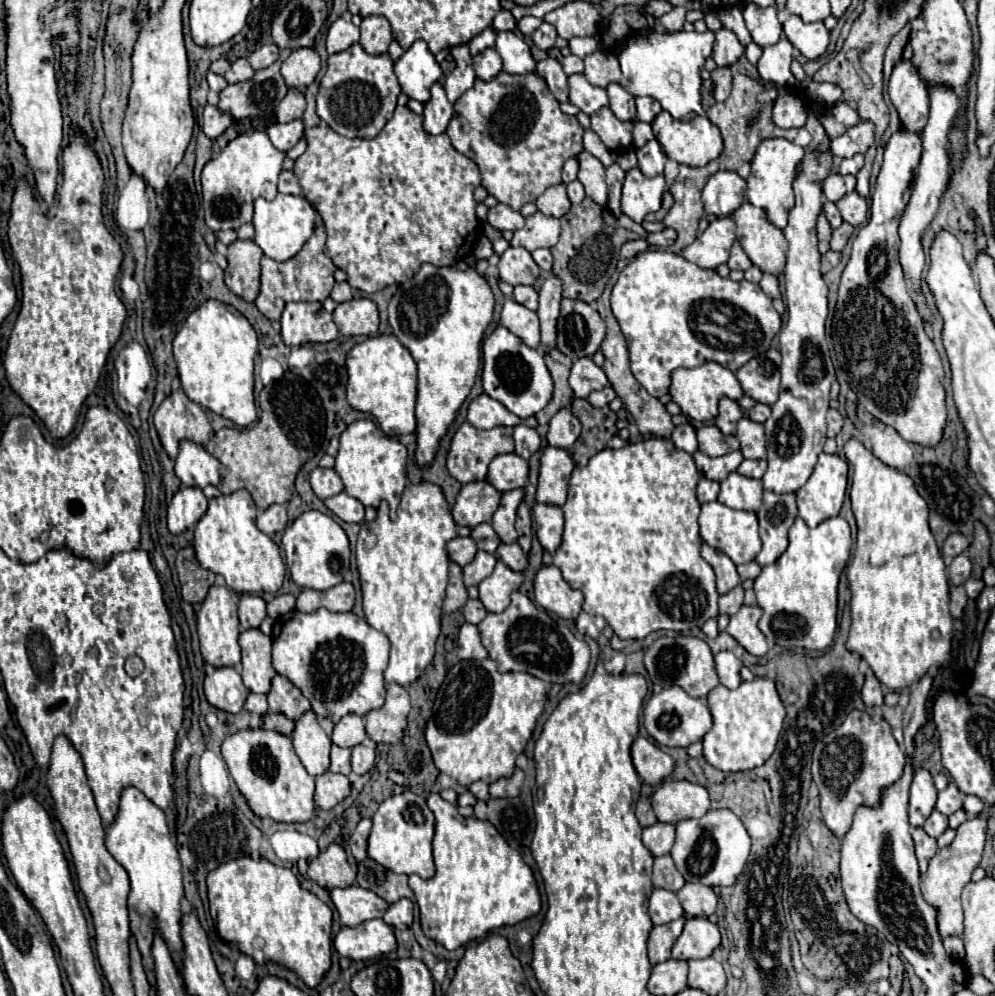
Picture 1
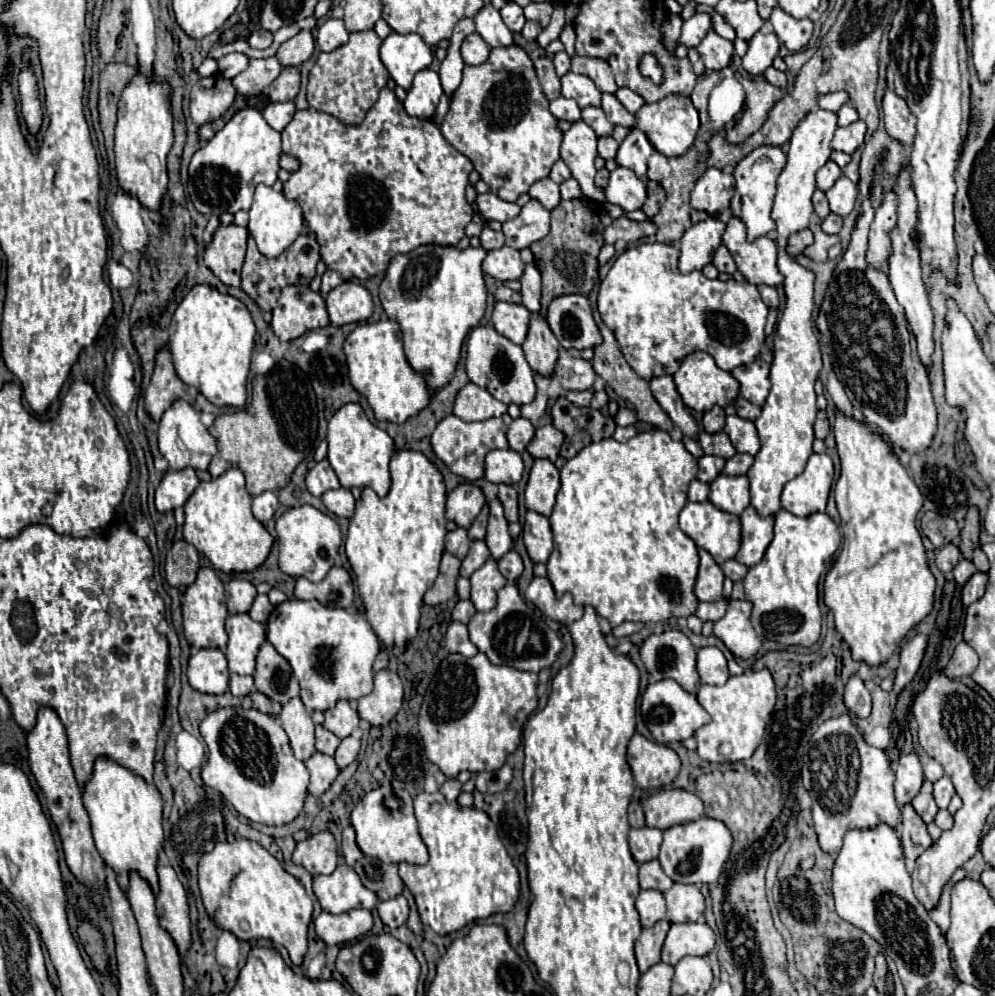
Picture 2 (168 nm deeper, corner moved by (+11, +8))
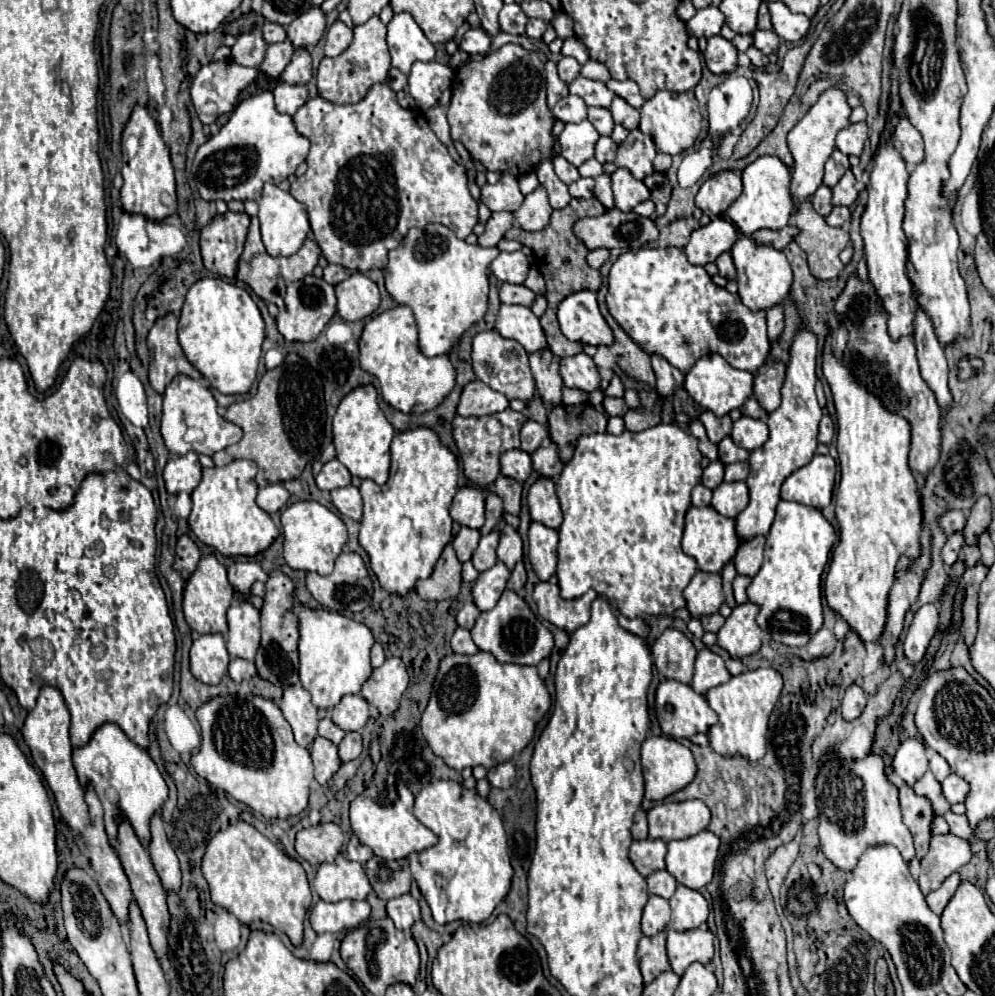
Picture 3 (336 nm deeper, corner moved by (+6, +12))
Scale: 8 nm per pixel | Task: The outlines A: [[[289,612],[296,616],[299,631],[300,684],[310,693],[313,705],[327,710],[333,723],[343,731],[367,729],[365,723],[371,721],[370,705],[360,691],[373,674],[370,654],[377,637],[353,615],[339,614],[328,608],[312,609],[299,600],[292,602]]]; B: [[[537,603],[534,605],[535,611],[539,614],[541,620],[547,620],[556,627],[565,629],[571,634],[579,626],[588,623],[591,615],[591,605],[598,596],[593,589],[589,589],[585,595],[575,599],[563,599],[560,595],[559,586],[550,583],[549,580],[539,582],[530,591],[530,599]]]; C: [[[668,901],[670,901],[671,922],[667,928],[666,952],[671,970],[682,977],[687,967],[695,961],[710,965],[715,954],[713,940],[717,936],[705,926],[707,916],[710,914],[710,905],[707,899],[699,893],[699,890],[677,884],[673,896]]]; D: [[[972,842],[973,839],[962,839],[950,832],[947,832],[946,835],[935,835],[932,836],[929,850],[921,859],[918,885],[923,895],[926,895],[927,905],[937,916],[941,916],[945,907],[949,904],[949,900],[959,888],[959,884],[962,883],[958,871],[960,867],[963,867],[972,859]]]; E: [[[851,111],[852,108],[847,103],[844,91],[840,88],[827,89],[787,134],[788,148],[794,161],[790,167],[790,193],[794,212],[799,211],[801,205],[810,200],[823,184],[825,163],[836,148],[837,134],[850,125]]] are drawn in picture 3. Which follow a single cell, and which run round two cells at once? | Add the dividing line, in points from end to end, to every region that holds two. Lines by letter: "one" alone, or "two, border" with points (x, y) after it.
A: two, border (359, 694), (347, 693), (328, 711)
B: one
C: two, border (704, 925), (683, 930), (669, 927)
D: two, border (957, 872), (953, 872), (926, 896)
E: one

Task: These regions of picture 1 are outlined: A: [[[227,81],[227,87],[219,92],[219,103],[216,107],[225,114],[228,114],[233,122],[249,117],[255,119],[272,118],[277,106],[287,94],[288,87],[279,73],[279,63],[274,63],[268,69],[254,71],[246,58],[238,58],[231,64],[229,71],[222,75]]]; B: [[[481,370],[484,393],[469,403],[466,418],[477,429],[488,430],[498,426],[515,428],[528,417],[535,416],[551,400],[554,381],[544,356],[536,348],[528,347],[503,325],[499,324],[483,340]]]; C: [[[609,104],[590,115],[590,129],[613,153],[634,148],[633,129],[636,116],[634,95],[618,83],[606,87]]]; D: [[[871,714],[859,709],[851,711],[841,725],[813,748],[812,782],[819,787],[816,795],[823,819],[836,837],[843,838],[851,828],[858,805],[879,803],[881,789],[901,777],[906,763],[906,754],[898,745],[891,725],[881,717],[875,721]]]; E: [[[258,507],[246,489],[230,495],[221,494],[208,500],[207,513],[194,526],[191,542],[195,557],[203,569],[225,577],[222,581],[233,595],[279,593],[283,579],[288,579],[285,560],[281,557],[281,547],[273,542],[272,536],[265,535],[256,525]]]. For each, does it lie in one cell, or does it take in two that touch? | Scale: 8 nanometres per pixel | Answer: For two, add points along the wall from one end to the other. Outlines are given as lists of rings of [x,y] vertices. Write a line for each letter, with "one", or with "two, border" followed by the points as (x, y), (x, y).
A: two, border (255, 71), (248, 79), (228, 85)
B: two, border (484, 393), (498, 400), (522, 421)
C: two, border (608, 105), (617, 117), (622, 120), (633, 120)
D: one
E: one

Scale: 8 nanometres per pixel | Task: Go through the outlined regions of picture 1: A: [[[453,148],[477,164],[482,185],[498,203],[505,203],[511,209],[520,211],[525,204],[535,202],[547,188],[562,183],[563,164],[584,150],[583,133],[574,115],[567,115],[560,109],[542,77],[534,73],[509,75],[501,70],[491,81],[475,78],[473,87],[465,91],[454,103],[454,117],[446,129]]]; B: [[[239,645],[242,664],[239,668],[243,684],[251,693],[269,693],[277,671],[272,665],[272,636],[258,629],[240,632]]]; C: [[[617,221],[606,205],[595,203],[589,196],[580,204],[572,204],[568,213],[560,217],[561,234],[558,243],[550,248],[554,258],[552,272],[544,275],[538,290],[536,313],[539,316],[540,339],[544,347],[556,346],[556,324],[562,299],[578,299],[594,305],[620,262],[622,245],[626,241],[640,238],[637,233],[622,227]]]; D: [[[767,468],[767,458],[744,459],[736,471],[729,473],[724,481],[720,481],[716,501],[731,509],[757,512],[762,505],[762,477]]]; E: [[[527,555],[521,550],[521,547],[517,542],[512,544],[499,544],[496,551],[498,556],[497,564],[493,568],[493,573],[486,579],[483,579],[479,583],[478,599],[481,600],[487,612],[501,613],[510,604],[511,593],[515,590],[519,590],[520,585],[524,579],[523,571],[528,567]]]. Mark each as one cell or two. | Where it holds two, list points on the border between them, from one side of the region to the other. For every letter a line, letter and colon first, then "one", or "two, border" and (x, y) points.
A: one
B: one
C: two, border (552, 272), (561, 281), (563, 297)
D: two, border (736, 471), (749, 476), (761, 480)
E: two, border (498, 559), (500, 558), (511, 568), (522, 572)

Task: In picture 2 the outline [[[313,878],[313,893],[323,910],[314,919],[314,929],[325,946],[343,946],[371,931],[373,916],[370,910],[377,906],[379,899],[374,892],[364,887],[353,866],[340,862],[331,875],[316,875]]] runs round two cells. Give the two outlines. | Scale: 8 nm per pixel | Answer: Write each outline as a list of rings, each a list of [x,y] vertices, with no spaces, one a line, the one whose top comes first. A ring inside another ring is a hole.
[[[337,864],[331,875],[313,877],[313,893],[323,911],[337,914],[351,909],[371,910],[377,906],[378,897],[364,887],[353,866]]]
[[[362,908],[337,914],[322,911],[313,923],[317,937],[325,946],[343,946],[368,934],[373,927],[373,916],[370,910]]]

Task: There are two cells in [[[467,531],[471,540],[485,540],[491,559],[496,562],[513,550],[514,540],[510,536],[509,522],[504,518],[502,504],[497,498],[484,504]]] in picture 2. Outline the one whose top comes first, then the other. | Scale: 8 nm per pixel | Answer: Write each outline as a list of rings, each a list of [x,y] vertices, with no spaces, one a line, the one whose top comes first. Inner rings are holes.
[[[495,498],[493,501],[487,503],[490,509],[487,535],[485,543],[491,553],[491,559],[499,561],[508,553],[513,550],[514,540],[510,536],[509,522],[504,518],[502,504]]]
[[[484,504],[480,514],[474,519],[471,527],[468,528],[468,535],[471,540],[485,540],[487,535],[487,526],[490,509],[488,504]]]

